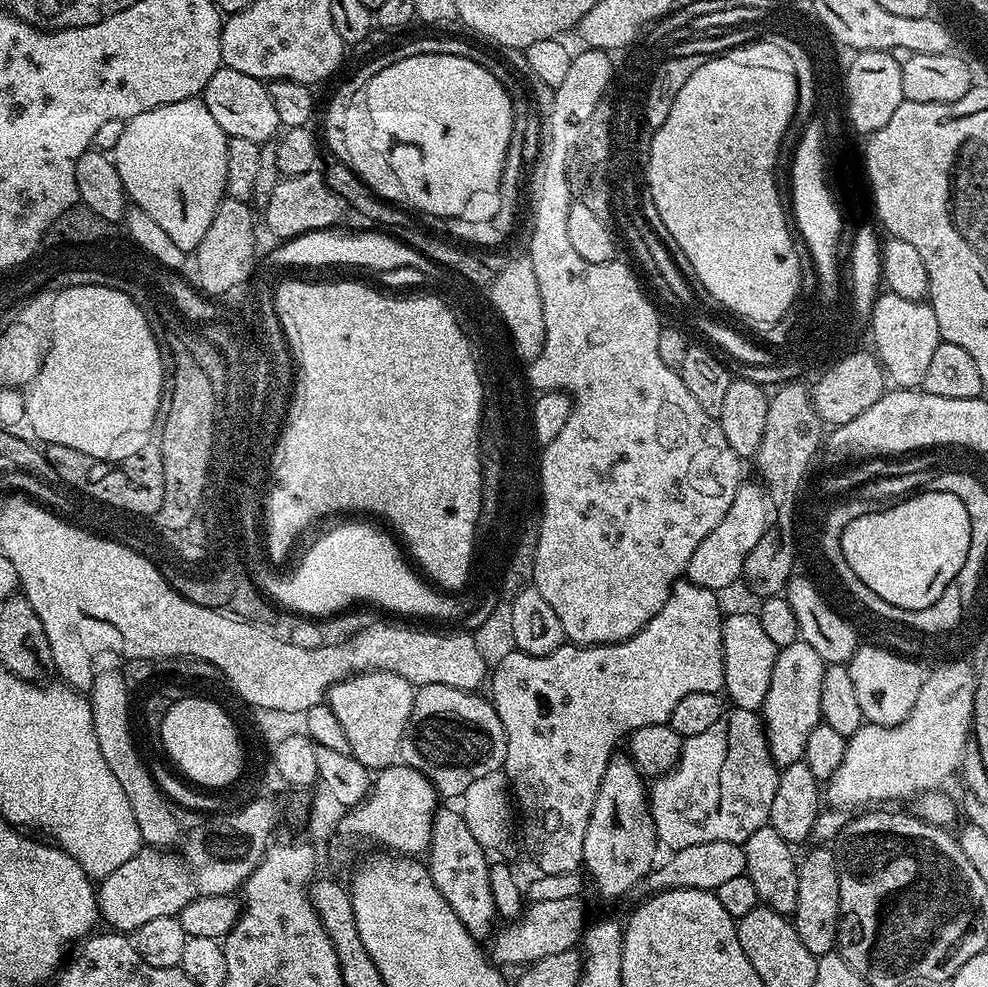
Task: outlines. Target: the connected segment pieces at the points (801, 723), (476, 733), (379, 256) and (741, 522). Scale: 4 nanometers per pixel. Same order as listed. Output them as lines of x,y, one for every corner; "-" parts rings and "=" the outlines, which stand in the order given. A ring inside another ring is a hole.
802,639
776,653
774,674
770,674
770,690
766,690
762,719
768,734
768,752
781,770
804,760
808,735
822,723
820,715
825,667
824,659
=
421,684
416,688
414,706
400,743
399,759
426,776
441,797
460,798
466,788
494,771
503,769
506,758
506,734
491,699
477,691
467,692
454,686
=
323,228
295,236
293,240
285,240
275,246
277,248
268,256
269,262
289,264
292,268
328,268
331,264
349,264
352,268
369,268
372,274
397,270
398,267
413,267
414,270
428,274
434,268
433,263
418,250
384,230
354,232
=
741,483
738,494
734,494
734,502
730,502
730,510
726,510
726,518
722,518
722,522
718,522
718,526
714,526
714,530
710,530
706,538
702,538
698,550
694,550
690,557
687,583
697,584
720,594
723,593
723,588
730,587
735,580
739,581
743,577
746,558
764,535
764,519
767,516
769,519
770,516
770,504
766,499
765,489
759,483
756,484

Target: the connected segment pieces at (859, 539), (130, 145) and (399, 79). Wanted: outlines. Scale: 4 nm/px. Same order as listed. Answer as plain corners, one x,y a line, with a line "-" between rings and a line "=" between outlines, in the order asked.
912,494
896,502
896,511
857,520
844,537
844,548
856,572
885,599
905,607
924,607
939,595
945,580
952,576
954,566
960,565
967,540
968,519
959,500
952,499
952,496
917,497
=
197,98
151,108
127,121
122,130
122,138
118,138
118,146
110,155
118,170
118,178
122,178
122,186
129,201
150,214
154,222
158,222
162,230
166,230
167,237
175,245
187,254
192,254
206,235
210,222
214,222
214,214
226,196
227,145
228,136
222,126
214,122
203,99
=
418,54
414,58
402,58
402,62
394,62
394,66
386,66
386,70
378,70
378,74
370,78
368,104
372,104
372,120
376,120
376,136
380,136
380,148
388,152
388,160
392,160
392,168
400,172
400,180
404,180
404,188
408,188
408,196
416,200
417,213
425,212
428,216
456,218
463,213
460,211
471,196
476,196
479,192
491,193
498,188
504,170
504,159
510,146
512,100
502,82
470,58
455,57
454,54

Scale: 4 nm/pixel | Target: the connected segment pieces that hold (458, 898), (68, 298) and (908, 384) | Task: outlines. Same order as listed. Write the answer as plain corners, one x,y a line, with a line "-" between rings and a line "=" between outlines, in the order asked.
437,807
432,841
428,843
426,853
426,867
430,878
434,878
434,886
438,886
438,894
450,902
450,910
458,914
458,919
464,923
466,930
470,930
472,937
481,942
493,935
498,924
494,894
490,891
488,856
486,849
470,834
460,810
=
78,285
67,290
60,290
60,304
56,304
56,345
54,345
52,355
48,357
48,363
46,372
41,374
40,384
37,385
37,391
34,393
35,411
32,416
33,424
37,425
38,430
44,435
45,445
69,444
74,450
83,452
86,457
113,461
123,455
128,455
128,448
136,448
136,440
144,440
145,430
154,425
157,397
159,397
158,343
154,334
148,329
147,319
141,315
140,309
134,306
123,292
102,290
98,285
=
885,291
877,295
876,303
872,305
871,322
871,347
884,368
885,377
897,388
920,388
926,378
926,370
932,361
934,350
938,350
942,342
938,318
934,318
931,304
924,300
898,298
898,294

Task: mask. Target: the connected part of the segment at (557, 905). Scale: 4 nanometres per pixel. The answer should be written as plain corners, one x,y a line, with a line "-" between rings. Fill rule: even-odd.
574,897
555,899
554,902
529,903
517,920
505,923
504,929
501,927
491,937
491,959
500,966
527,966
550,954
562,954
562,950
576,948
581,943
582,933
586,927
584,908
580,903
581,901

